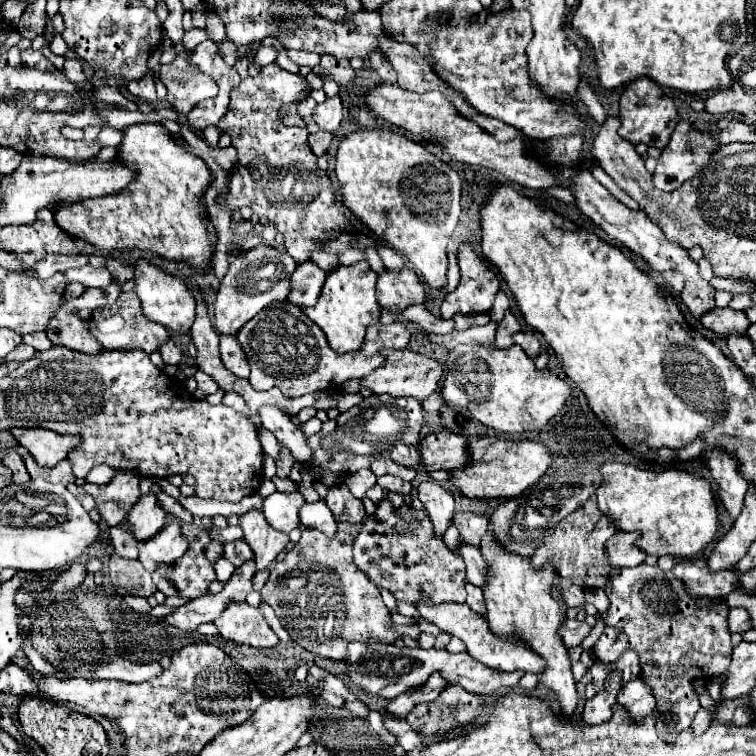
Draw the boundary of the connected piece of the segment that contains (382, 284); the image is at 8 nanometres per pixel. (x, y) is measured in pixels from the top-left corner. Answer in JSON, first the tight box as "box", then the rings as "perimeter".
{"box":[377,268,427,312],"perimeter":[[[403,268],[401,272],[385,270],[377,282],[377,300],[379,306],[399,312],[411,304],[425,304],[427,294],[423,282],[411,268]]]}

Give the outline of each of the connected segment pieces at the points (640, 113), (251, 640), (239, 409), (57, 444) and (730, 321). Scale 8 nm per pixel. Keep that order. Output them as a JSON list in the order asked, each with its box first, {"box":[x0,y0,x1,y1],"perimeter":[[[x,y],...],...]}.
[{"box":[619,78,677,148],"perimeter":[[[637,78],[627,84],[627,88],[619,100],[619,114],[621,114],[619,136],[629,140],[631,144],[645,142],[647,146],[665,148],[667,140],[671,138],[671,132],[675,130],[675,124],[677,124],[675,102],[651,78]]]},{"box":[215,602,279,648],"perimeter":[[[231,602],[215,624],[225,640],[233,640],[237,644],[271,648],[279,642],[261,610],[249,606],[247,602]]]},{"box":[222,391,251,417],"perimeter":[[[230,391],[228,393],[225,393],[222,403],[225,404],[228,407],[231,407],[233,410],[235,410],[237,413],[241,414],[245,417],[251,416],[251,411],[243,398],[238,395],[236,392]]]},{"box":[11,428,79,468],"perimeter":[[[11,428],[11,432],[43,468],[57,466],[61,460],[69,456],[71,448],[79,446],[77,434],[63,436],[45,428]]]},{"box":[699,308,749,334],"perimeter":[[[713,308],[711,312],[705,312],[699,316],[699,322],[703,328],[715,332],[715,334],[729,334],[729,332],[739,332],[745,334],[749,328],[749,320],[745,312],[737,312],[727,308]]]}]

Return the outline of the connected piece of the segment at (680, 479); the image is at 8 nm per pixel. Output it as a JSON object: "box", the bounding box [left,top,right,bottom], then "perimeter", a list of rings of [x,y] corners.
{"box":[596,464,717,558],"perimeter":[[[603,464],[601,466],[603,484],[596,490],[597,502],[603,502],[603,512],[611,516],[611,522],[619,530],[635,530],[639,538],[635,546],[641,548],[649,556],[673,556],[673,558],[689,558],[701,552],[715,540],[717,534],[717,506],[713,500],[713,492],[707,480],[697,478],[693,474],[681,470],[667,470],[667,472],[647,472],[639,470],[631,464]]]}

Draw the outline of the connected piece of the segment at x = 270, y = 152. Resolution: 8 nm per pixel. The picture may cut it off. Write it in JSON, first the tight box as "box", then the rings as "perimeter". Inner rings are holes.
{"box":[203,64,355,262],"perimeter":[[[269,64],[261,70],[259,76],[247,77],[242,80],[239,86],[235,87],[230,95],[229,110],[227,114],[219,120],[219,124],[209,126],[203,132],[203,139],[210,146],[215,146],[218,142],[220,132],[227,132],[233,138],[233,148],[237,150],[237,166],[235,170],[229,172],[229,186],[227,192],[219,196],[219,206],[225,210],[239,210],[241,206],[251,206],[253,212],[261,220],[269,220],[277,224],[277,230],[285,234],[285,248],[287,254],[297,262],[307,262],[313,250],[321,250],[325,244],[337,240],[341,234],[353,232],[355,226],[349,222],[349,218],[343,212],[341,202],[337,202],[335,186],[331,178],[317,166],[317,156],[311,152],[307,144],[307,130],[285,126],[279,120],[279,108],[285,102],[301,100],[305,94],[305,82],[299,74],[285,72],[276,64]],[[275,78],[275,88],[269,86],[269,82]]]}

